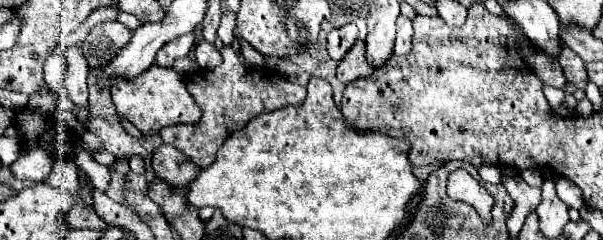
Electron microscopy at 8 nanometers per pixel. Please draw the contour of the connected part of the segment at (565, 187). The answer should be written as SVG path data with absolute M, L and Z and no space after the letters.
M557 177L555 189L557 189L557 197L559 197L563 203L567 203L569 207L579 209L579 207L583 205L581 189L579 189L573 181L569 181L569 179L565 179L565 177Z

